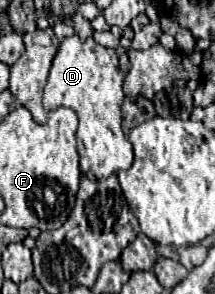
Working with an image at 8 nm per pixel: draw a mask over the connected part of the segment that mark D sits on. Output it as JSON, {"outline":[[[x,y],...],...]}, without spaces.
{"outline":[[[73,34],[69,38],[61,40],[59,50],[57,50],[51,70],[49,70],[47,86],[43,90],[43,106],[47,110],[67,106],[77,112],[77,116],[79,116],[77,150],[79,150],[79,158],[81,158],[81,172],[93,180],[111,176],[113,172],[119,172],[119,170],[127,170],[133,164],[133,148],[121,130],[121,110],[119,108],[123,102],[123,90],[121,90],[123,80],[125,80],[125,74],[119,68],[117,52],[113,48],[105,48],[105,46],[97,44],[91,36],[87,40],[81,40],[77,34]]]}

